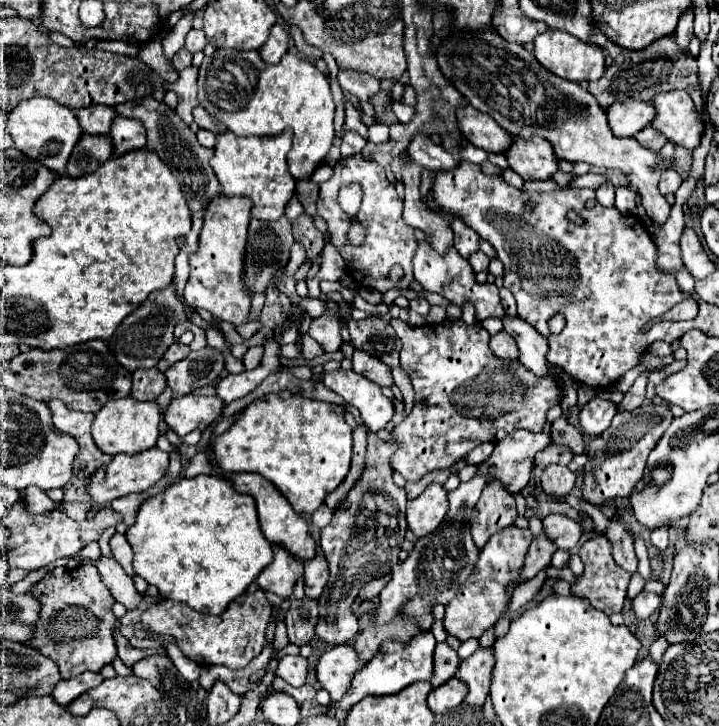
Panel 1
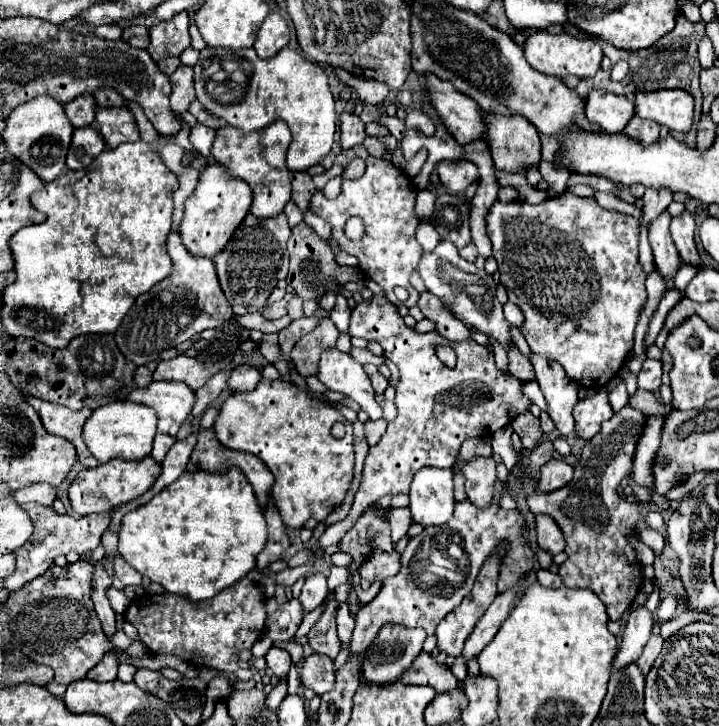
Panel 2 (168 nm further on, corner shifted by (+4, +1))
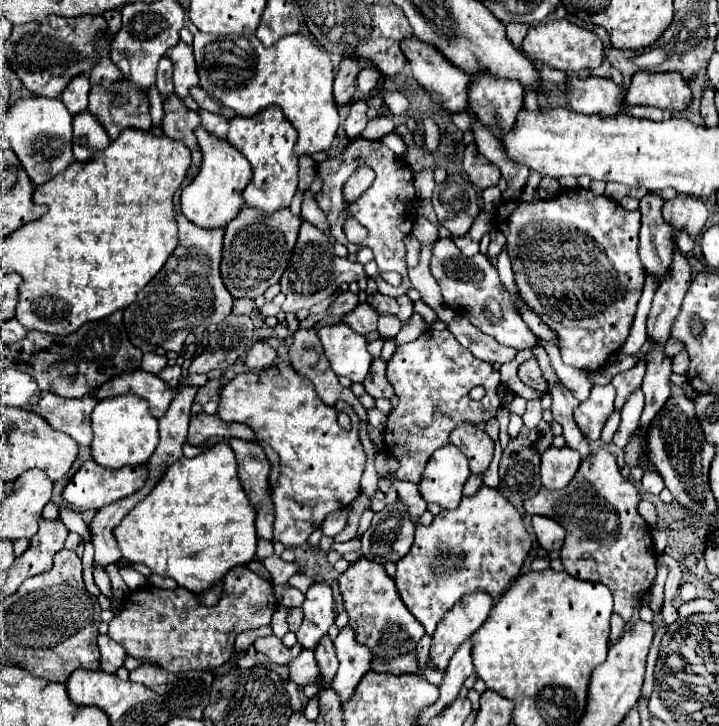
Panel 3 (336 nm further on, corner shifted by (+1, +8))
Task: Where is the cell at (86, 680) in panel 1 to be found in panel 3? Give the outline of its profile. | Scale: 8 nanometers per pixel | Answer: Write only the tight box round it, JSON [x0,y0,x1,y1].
[97,635,125,673]

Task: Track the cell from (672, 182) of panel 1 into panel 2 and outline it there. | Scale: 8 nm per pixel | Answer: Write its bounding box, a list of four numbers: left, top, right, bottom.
[642,188,672,224]

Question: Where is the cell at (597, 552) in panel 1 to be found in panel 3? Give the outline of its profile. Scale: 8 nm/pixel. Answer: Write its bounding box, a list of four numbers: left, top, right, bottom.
[525,455,657,623]

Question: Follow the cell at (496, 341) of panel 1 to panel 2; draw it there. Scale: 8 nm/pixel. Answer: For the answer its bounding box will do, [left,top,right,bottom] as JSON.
[508,344,534,380]

